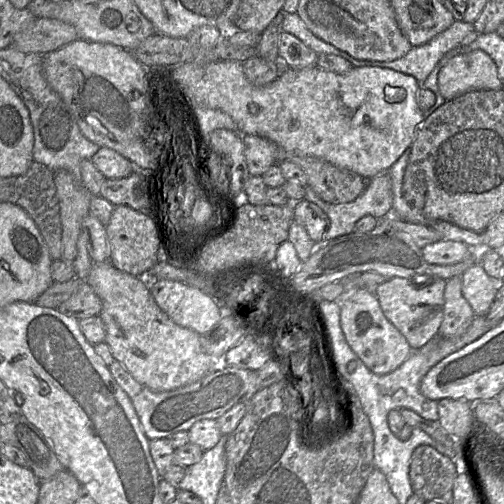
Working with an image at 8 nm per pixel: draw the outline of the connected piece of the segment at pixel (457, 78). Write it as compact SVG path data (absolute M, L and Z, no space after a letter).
M479 49L454 56L438 75L439 90L446 101L470 91L499 90L502 85L495 62Z

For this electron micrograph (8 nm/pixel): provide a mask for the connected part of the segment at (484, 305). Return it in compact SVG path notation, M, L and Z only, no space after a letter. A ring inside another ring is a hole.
M480 262L462 275L462 293L476 316L486 316L497 293L499 282L491 278Z

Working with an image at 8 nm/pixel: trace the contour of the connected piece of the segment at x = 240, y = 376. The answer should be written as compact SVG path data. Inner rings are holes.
M117 360L108 368L115 381L130 398L149 440L168 438L178 431L188 431L199 420L218 419L235 404L249 401L259 390L256 371L221 363L194 383L161 392L153 391L137 382Z

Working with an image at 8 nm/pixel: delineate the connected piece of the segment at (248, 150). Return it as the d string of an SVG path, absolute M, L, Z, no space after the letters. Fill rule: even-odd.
M245 135L243 146L251 176L262 176L271 166L279 163L279 147L264 137Z

